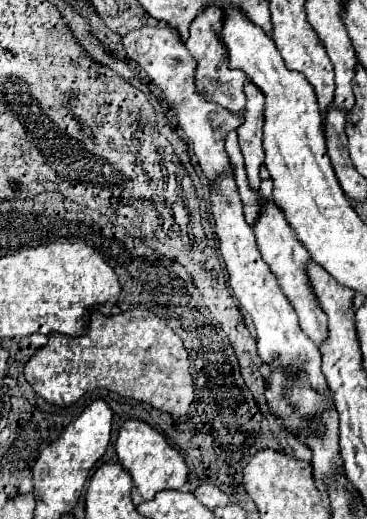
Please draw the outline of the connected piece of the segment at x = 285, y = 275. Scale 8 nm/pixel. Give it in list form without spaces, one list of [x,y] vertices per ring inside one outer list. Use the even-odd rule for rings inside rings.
[[[273,203],[263,205],[263,211],[253,231],[257,237],[257,247],[261,251],[261,257],[265,259],[265,263],[269,263],[271,271],[277,275],[281,289],[285,291],[287,299],[293,303],[301,319],[301,329],[305,331],[305,335],[309,335],[309,339],[313,339],[313,343],[321,343],[321,335],[325,335],[325,313],[321,311],[321,307],[317,307],[317,299],[313,299],[313,291],[309,287],[309,277],[305,275],[305,263],[307,259],[311,259],[309,251],[305,251],[305,247],[301,247],[301,243],[293,239],[293,231],[289,231],[285,215],[281,215],[281,211],[273,207]]]

